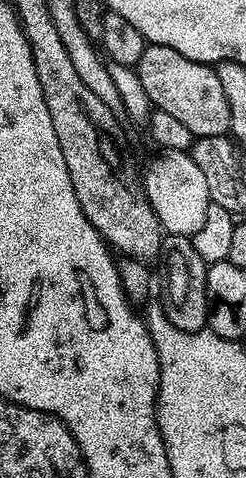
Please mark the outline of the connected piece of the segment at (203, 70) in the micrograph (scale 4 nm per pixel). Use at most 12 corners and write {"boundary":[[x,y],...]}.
{"boundary":[[168,45],[136,70],[151,104],[195,137],[229,132],[218,72]]}

